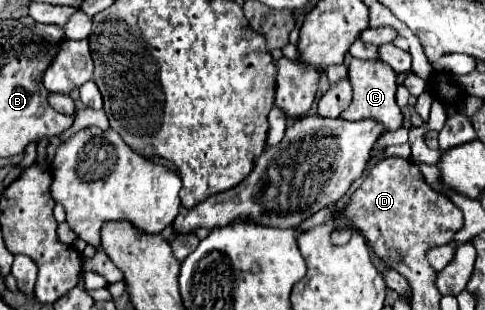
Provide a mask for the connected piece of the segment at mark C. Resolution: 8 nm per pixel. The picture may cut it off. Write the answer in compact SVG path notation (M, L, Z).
M352 60L350 66L348 66L348 78L352 82L352 88L354 88L354 98L352 98L352 104L348 106L348 110L344 110L340 114L340 118L344 120L364 120L364 118L372 118L372 120L378 120L386 132L394 132L398 128L404 126L404 114L400 110L400 106L396 104L396 78L398 74L388 66L388 64L382 64L382 62L370 62L370 60Z

